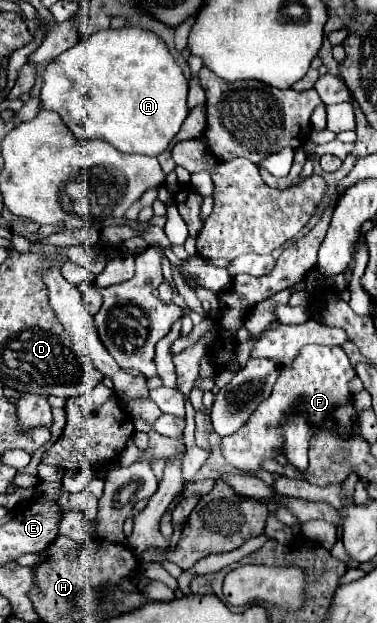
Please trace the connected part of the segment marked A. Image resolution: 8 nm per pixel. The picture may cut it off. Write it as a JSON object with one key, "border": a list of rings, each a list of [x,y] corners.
{"border":[[[140,26],[106,28],[62,52],[44,70],[42,106],[62,116],[76,138],[102,138],[122,152],[158,156],[188,116],[188,80],[166,42]]]}

